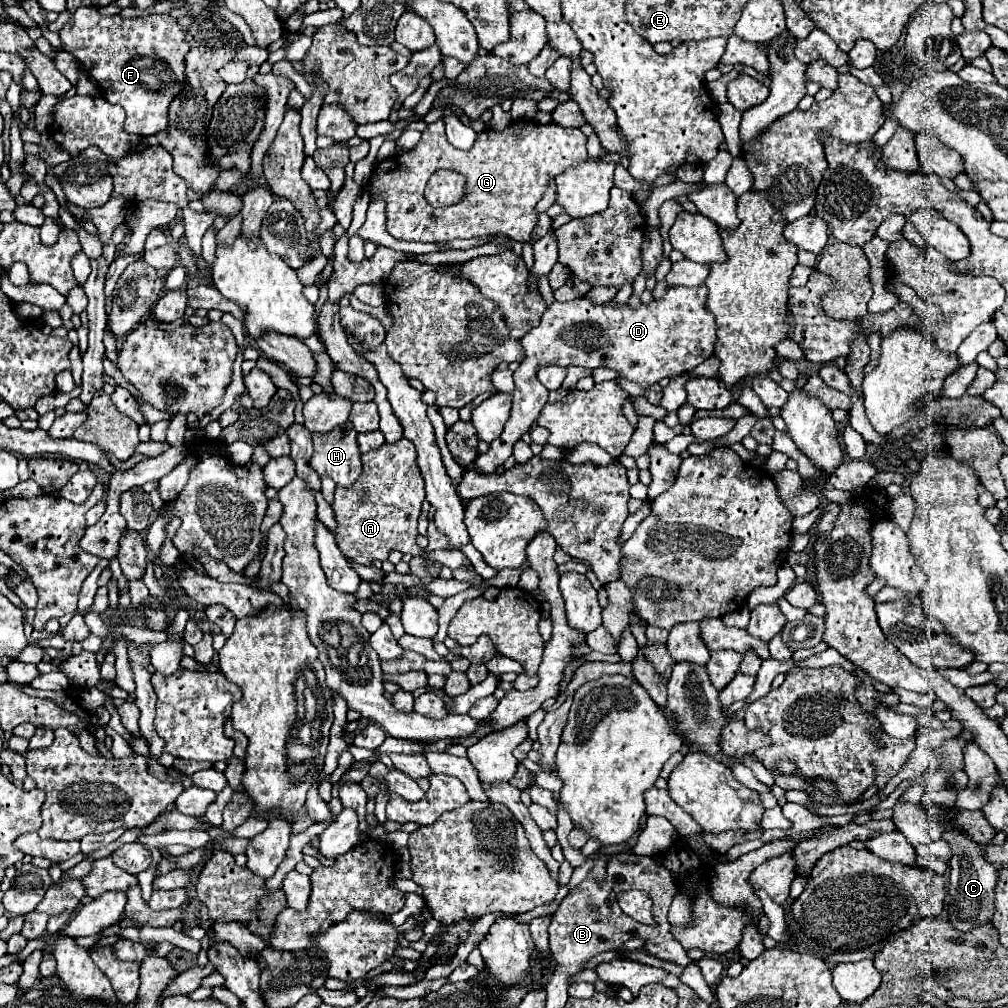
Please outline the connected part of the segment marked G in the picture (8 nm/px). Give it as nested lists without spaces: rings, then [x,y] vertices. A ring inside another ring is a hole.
[[[438,119],[422,131],[422,139],[416,147],[380,161],[366,183],[366,191],[372,199],[384,199],[388,207],[388,229],[396,239],[440,243],[502,233],[524,243],[530,239],[538,221],[534,207],[546,193],[550,181],[586,159],[586,135],[576,127],[568,129],[558,123],[540,125],[518,121],[506,131],[482,131],[478,143],[466,153],[450,147],[444,133],[444,121]],[[438,169],[452,169],[466,177],[460,203],[438,209],[426,201],[424,187]]]

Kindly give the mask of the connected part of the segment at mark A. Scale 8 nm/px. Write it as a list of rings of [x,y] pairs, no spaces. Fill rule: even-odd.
[[[402,437],[398,443],[390,445],[384,443],[378,451],[370,451],[362,455],[362,475],[356,479],[354,485],[348,489],[336,487],[332,509],[338,521],[338,529],[334,531],[338,539],[340,551],[362,565],[370,565],[372,561],[384,561],[388,559],[388,553],[392,549],[398,549],[400,553],[412,553],[412,555],[422,555],[424,549],[418,547],[416,543],[416,527],[418,527],[418,515],[420,515],[420,505],[424,501],[424,483],[422,483],[422,471],[416,461],[416,451],[414,443],[410,443],[406,437]]]

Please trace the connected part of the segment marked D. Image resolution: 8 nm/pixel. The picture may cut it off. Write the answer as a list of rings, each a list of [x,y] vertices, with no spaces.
[[[706,285],[698,287],[670,287],[660,301],[652,301],[648,307],[630,309],[628,305],[592,305],[588,299],[578,297],[568,303],[554,303],[540,319],[540,325],[522,337],[524,359],[514,371],[514,399],[510,421],[498,439],[490,443],[488,453],[482,453],[474,461],[474,469],[482,475],[492,475],[510,455],[514,443],[530,429],[548,401],[548,389],[538,383],[536,371],[556,361],[568,361],[596,369],[608,367],[622,377],[638,383],[640,387],[652,387],[662,377],[676,377],[700,365],[714,355],[714,317],[704,309]]]

